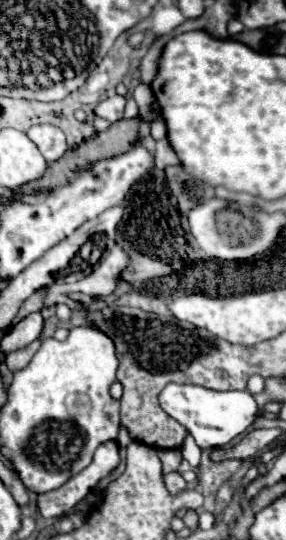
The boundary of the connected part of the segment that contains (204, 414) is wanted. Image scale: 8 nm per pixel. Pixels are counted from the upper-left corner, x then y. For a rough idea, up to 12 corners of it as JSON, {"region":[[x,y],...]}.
{"region":[[168,383],[160,407],[200,449],[228,445],[258,417],[248,391]]}

